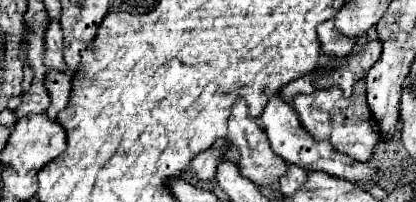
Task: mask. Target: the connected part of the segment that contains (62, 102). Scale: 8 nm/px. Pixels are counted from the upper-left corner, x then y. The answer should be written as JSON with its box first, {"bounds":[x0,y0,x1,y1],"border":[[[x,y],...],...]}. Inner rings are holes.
{"bounds":[46,71,70,121],"border":[[[48,71],[46,87],[48,87],[50,97],[52,97],[48,117],[50,117],[50,121],[56,121],[58,111],[62,111],[70,99],[70,75],[60,73],[60,71]]]}

